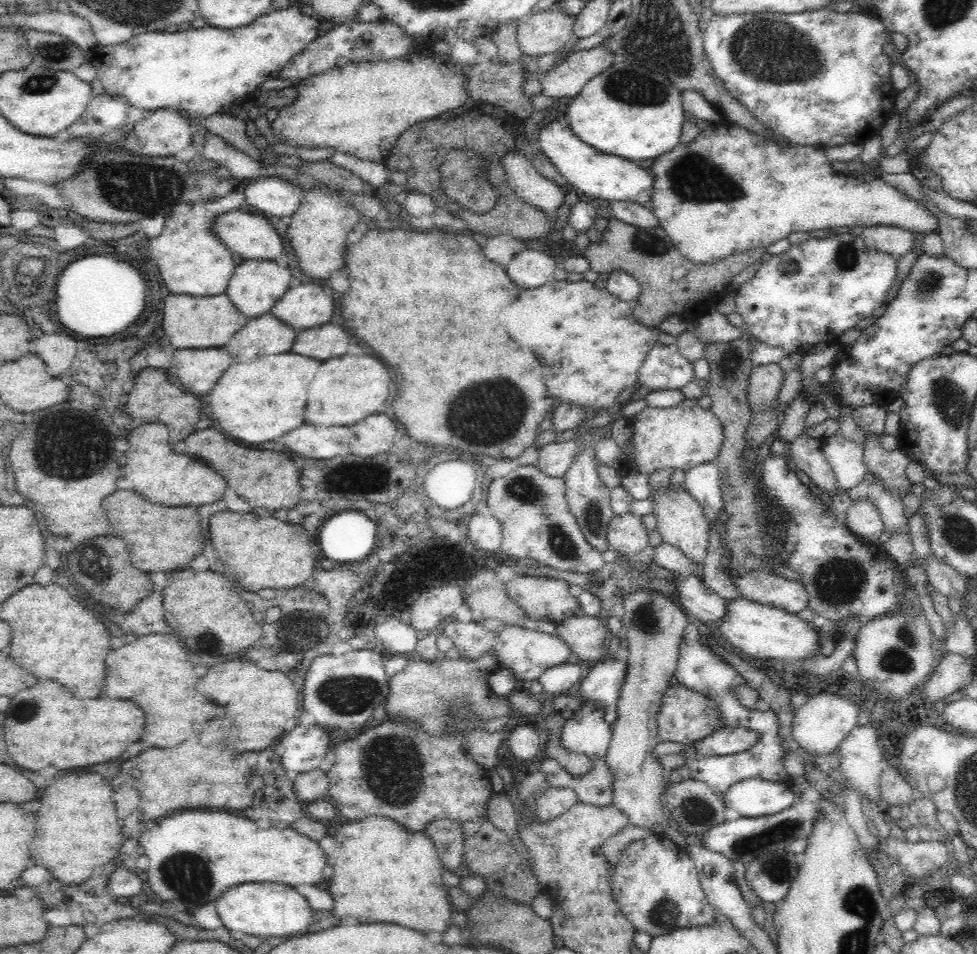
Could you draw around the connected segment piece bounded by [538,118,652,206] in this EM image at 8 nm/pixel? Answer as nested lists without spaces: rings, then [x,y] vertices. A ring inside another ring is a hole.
[[[566,118],[556,119],[540,128],[542,130],[538,134],[538,147],[554,164],[557,171],[566,178],[567,184],[582,190],[592,198],[649,205],[652,196],[652,173],[640,166],[638,161],[597,151],[574,134]]]

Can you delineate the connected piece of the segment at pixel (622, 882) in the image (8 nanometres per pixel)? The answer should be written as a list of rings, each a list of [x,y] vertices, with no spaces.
[[[653,833],[644,839],[627,844],[621,850],[616,865],[609,866],[609,883],[618,908],[637,931],[648,933],[652,938],[668,934],[678,928],[716,924],[716,910],[708,903],[698,878],[698,871],[687,849],[678,846],[663,834]]]

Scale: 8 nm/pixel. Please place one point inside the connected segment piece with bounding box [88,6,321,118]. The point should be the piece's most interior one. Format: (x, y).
(200, 70)

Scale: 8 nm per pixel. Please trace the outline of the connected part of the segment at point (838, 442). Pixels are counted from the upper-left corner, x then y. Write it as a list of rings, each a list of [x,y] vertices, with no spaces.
[[[839,431],[821,440],[824,459],[832,467],[840,489],[855,488],[868,474],[864,463],[864,449],[860,445],[844,438]]]

